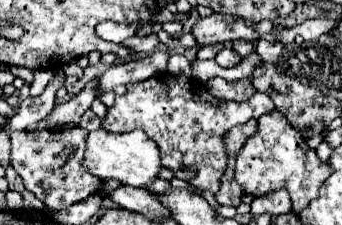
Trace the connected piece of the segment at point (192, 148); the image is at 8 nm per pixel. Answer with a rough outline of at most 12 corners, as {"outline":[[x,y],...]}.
{"outline":[[186,75],[126,85],[102,129],[142,129],[162,167],[216,193],[224,135],[274,109]]}

